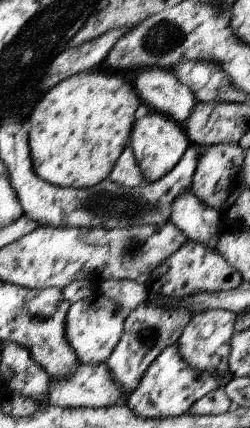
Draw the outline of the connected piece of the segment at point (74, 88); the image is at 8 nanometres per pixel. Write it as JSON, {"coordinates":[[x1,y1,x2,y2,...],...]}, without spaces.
{"coordinates":[[95,69,79,72,78,74,69,76,67,79,61,80,56,86,53,86,50,89,50,92,48,92,40,102,38,102,38,106,34,108,34,112,28,116,32,124,29,133,29,147,35,173,47,183,52,183,59,187,74,187,79,189,90,188,91,186,98,184,101,180,109,178,109,174,114,168,118,158,120,158,122,151,131,142,131,132,133,131,136,122,134,112,138,110,140,104,142,104,142,100,138,96,134,84,128,82,124,76,118,76,117,71,108,74,108,72,100,72]]}

